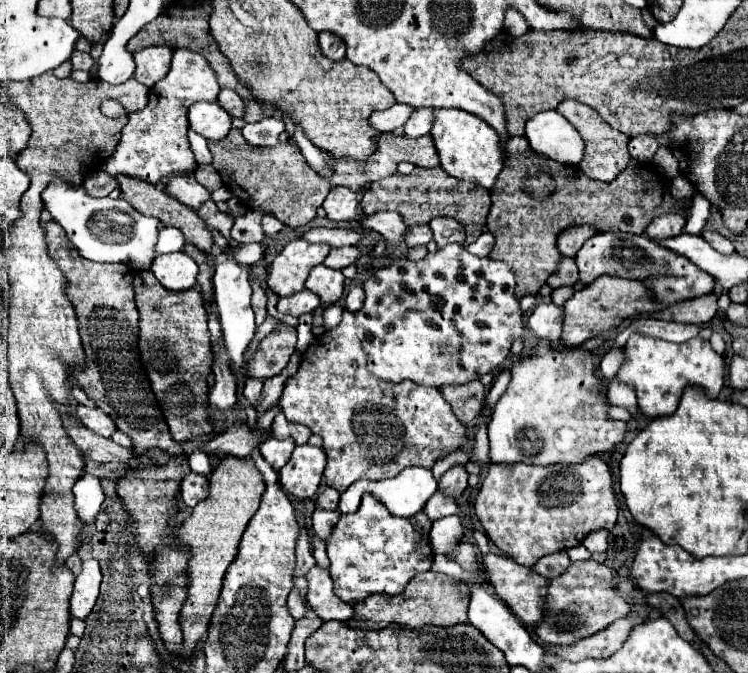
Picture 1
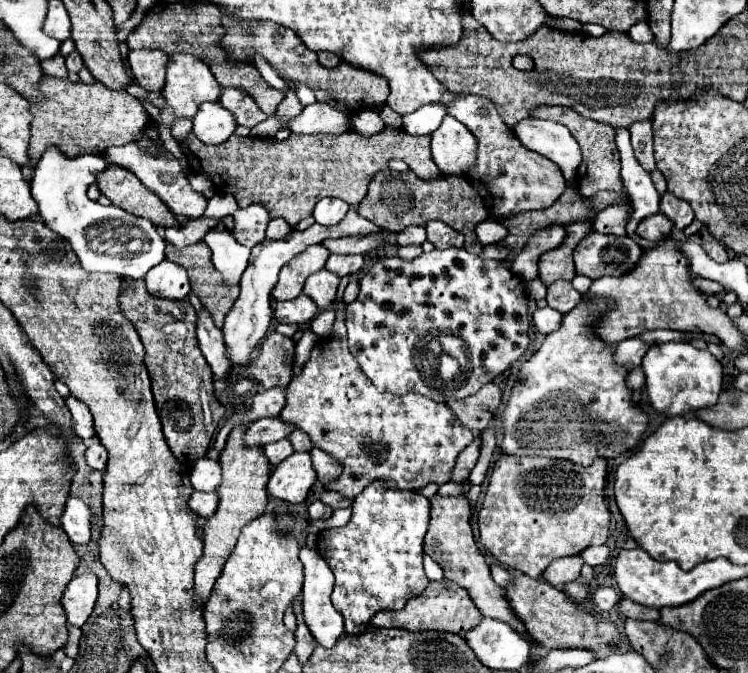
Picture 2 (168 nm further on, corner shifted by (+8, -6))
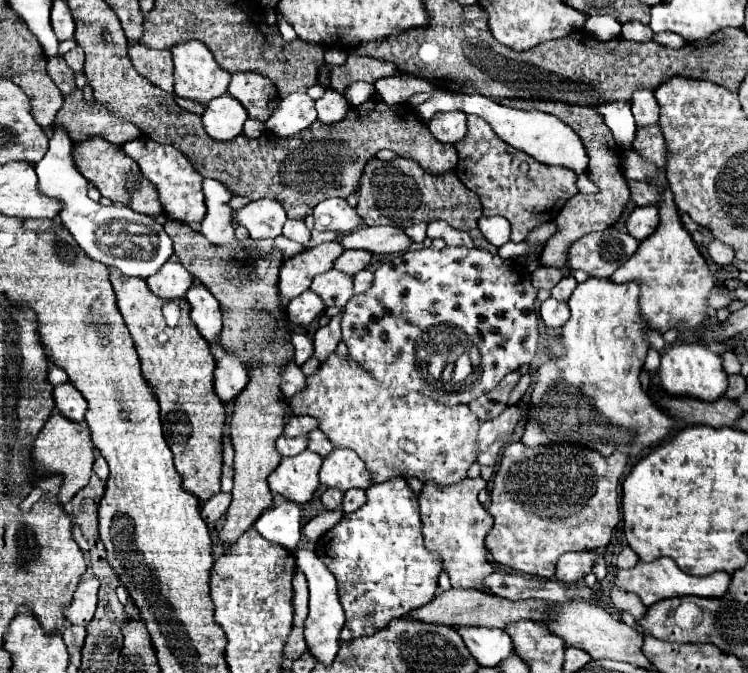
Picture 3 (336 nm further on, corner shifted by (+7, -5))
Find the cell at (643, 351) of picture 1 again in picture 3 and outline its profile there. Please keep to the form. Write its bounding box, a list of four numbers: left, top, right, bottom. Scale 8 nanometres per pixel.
[658,344,728,402]

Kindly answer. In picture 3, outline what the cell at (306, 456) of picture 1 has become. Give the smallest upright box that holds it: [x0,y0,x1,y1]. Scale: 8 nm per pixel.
[268,450,322,504]

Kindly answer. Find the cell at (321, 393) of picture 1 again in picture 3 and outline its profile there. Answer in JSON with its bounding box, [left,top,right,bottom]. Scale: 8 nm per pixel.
[288,352,480,486]

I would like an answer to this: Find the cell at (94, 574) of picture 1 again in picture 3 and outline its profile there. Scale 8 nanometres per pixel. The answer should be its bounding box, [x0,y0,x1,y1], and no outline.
[64,576,98,626]

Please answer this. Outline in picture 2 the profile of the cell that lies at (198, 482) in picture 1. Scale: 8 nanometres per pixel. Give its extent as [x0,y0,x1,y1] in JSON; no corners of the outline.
[189,491,219,519]

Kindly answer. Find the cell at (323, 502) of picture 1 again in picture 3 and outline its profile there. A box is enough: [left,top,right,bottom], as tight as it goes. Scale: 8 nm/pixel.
[342,488,366,512]

